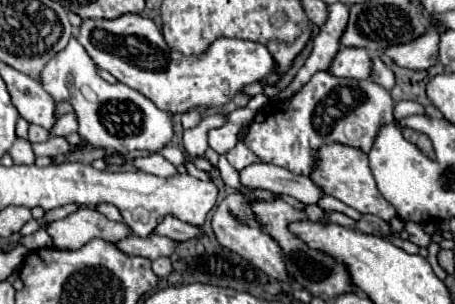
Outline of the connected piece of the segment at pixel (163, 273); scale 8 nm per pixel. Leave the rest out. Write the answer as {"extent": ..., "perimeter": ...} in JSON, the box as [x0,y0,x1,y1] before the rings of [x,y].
{"extent":[151,257,171,277],"perimeter":[[[159,257],[151,263],[153,273],[157,273],[157,277],[167,277],[171,273],[171,261],[167,257]]]}

